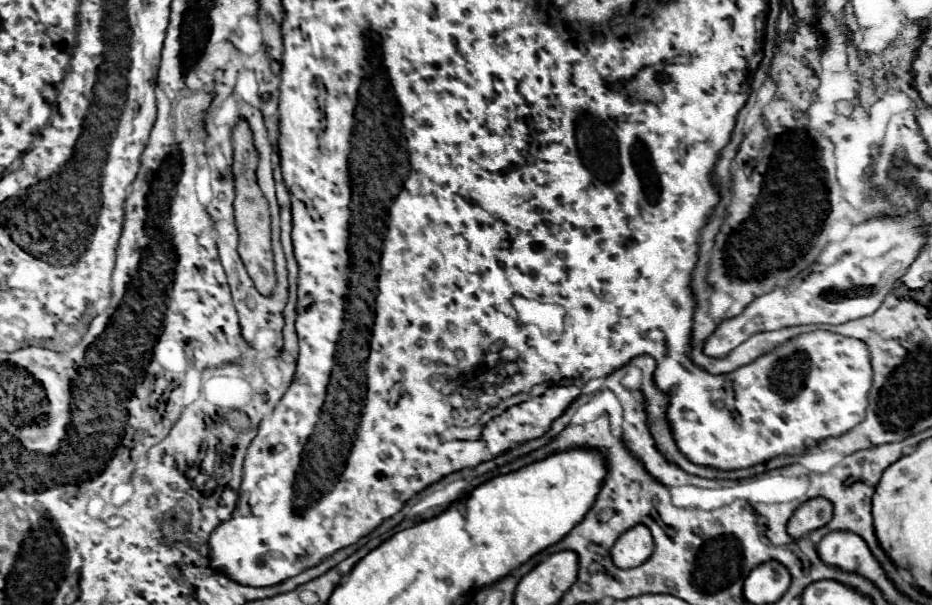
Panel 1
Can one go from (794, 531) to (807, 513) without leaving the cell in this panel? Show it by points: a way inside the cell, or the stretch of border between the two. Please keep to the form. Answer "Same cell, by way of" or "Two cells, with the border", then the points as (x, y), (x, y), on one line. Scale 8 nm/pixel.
Same cell, by way of (805, 525)

